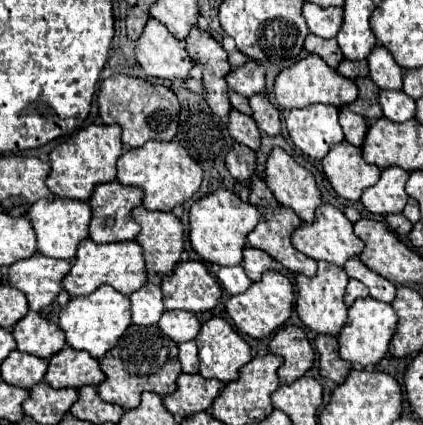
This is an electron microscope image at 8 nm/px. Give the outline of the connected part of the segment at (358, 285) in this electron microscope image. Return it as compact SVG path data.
M351 279L347 285L347 293L345 293L345 305L351 307L355 303L355 299L359 297L369 297L369 289L365 289L365 285L357 279Z

